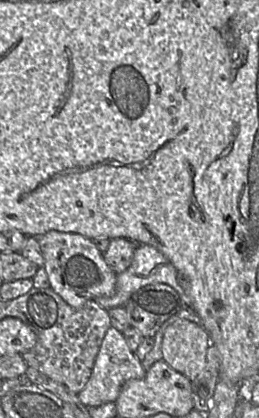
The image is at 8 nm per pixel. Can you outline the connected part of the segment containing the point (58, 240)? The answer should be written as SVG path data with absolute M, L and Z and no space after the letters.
M54 230L33 237L38 237L50 287L71 307L80 308L88 300L114 293L117 274L106 264L103 254L91 239L77 233Z

